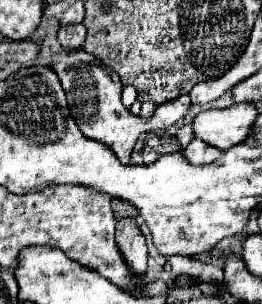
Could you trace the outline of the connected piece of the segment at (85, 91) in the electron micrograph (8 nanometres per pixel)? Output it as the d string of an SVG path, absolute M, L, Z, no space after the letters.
M71 51L71 53L63 53L63 55L55 55L55 63L53 63L53 71L57 73L57 77L61 79L61 85L67 93L67 101L71 107L71 115L75 117L75 123L79 125L81 133L87 135L87 139L99 141L107 147L111 147L111 151L117 155L117 159L123 165L131 163L131 155L140 134L149 131L165 131L169 127L173 127L175 123L179 123L183 119L183 115L187 113L191 99L189 95L177 97L175 101L163 103L157 107L155 115L145 121L141 117L133 117L129 109L125 109L125 105L121 103L121 79L117 73L113 73L113 69L101 65L91 53L85 51Z

